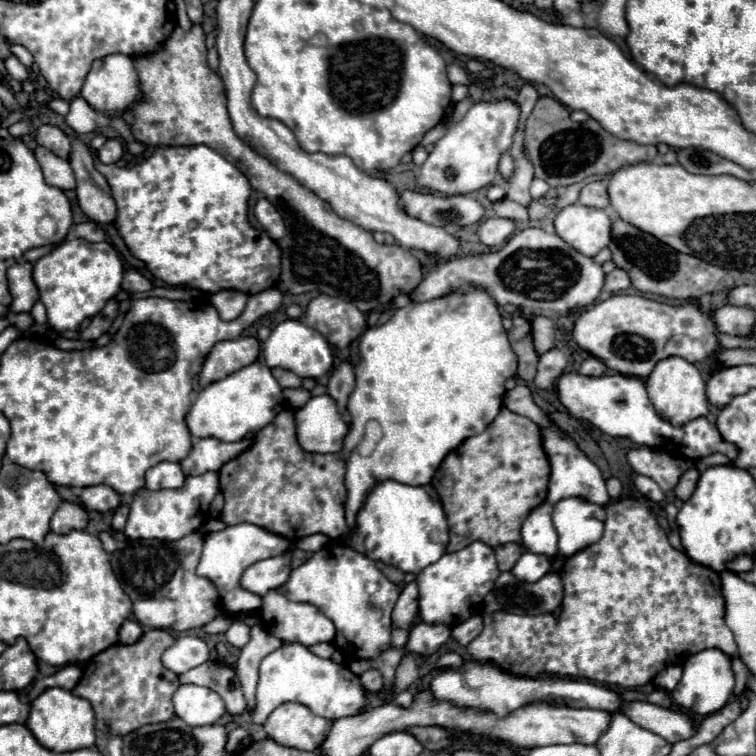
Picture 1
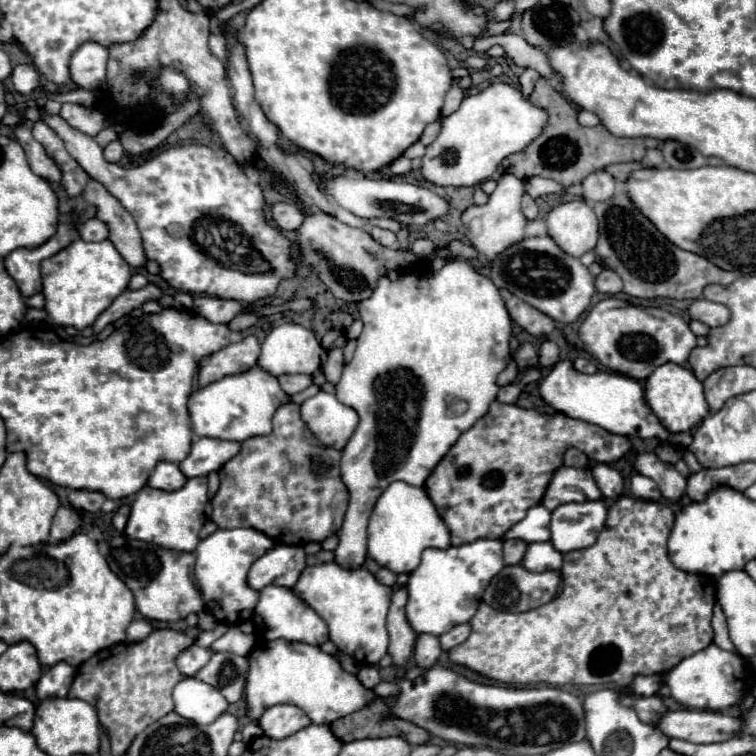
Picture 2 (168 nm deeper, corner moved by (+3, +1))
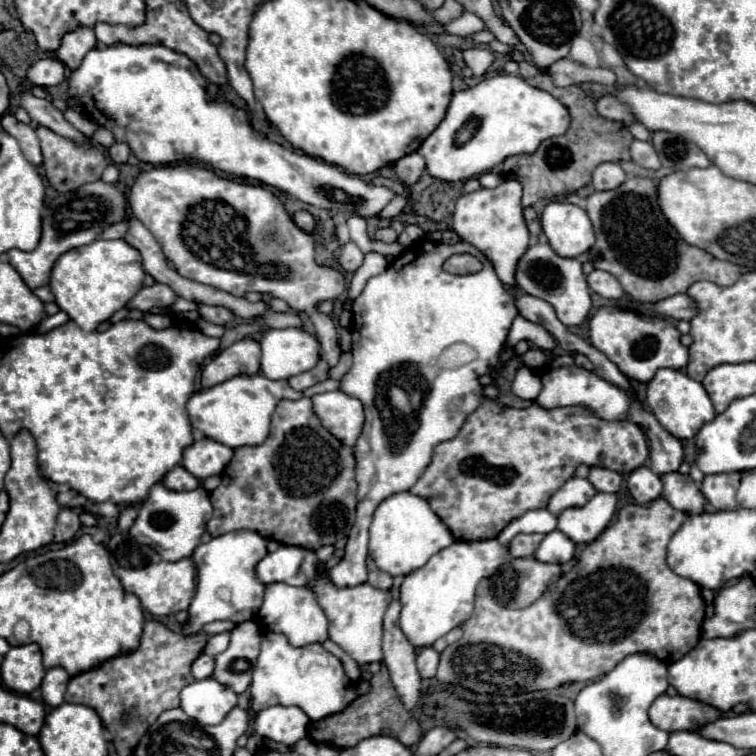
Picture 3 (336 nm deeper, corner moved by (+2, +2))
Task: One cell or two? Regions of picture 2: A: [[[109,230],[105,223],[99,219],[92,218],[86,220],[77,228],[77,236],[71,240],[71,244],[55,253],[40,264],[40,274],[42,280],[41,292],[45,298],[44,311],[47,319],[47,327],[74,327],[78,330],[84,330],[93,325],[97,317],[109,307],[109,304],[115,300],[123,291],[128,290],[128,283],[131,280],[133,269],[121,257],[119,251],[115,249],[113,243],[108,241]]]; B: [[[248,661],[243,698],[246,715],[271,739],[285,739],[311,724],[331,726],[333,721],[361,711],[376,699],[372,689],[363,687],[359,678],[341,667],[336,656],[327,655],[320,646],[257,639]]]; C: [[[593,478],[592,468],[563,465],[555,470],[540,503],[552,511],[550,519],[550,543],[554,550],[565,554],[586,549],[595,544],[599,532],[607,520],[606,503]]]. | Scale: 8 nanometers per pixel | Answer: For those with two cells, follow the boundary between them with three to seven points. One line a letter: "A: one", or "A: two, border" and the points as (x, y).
A: two, border (77, 236), (88, 241), (107, 240)
B: two, border (257, 722), (257, 719), (269, 706), (289, 703), (297, 706), (312, 723)
C: two, border (601, 500), (565, 502), (559, 504), (552, 511)

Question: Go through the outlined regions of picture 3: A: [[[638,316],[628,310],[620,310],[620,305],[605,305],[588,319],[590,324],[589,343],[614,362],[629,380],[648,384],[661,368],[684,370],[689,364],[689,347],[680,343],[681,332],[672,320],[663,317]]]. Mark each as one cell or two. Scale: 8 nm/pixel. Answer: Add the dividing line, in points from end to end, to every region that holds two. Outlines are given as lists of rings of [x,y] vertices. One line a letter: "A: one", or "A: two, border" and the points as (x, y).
A: one

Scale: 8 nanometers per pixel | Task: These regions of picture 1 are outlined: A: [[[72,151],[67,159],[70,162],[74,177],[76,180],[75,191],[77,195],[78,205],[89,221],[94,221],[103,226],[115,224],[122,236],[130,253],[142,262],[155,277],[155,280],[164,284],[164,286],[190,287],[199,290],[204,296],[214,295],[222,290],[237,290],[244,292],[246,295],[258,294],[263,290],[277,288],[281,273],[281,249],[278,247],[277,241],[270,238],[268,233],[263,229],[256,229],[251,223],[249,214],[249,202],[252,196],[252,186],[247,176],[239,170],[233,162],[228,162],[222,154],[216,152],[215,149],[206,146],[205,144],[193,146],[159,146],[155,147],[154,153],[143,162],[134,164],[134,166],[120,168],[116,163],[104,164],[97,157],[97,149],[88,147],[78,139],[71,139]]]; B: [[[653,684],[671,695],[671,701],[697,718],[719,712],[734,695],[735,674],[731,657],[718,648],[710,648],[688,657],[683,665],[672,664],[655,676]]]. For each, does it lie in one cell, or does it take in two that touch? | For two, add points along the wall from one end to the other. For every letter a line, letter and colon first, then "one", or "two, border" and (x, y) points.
A: two, border (90, 147), (93, 166), (106, 180), (111, 197), (115, 201), (114, 223)
B: two, border (681, 665), (681, 675), (670, 693)

